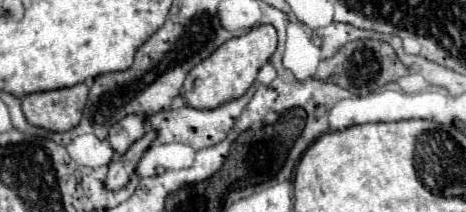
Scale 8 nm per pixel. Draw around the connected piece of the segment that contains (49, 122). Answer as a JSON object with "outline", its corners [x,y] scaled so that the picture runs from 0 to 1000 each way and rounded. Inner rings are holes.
{"outline":[[[182,392],[67,439],[49,467],[49,533],[62,590],[101,608],[101,618],[148,618],[174,571],[174,524],[187,476],[191,410]]]}

